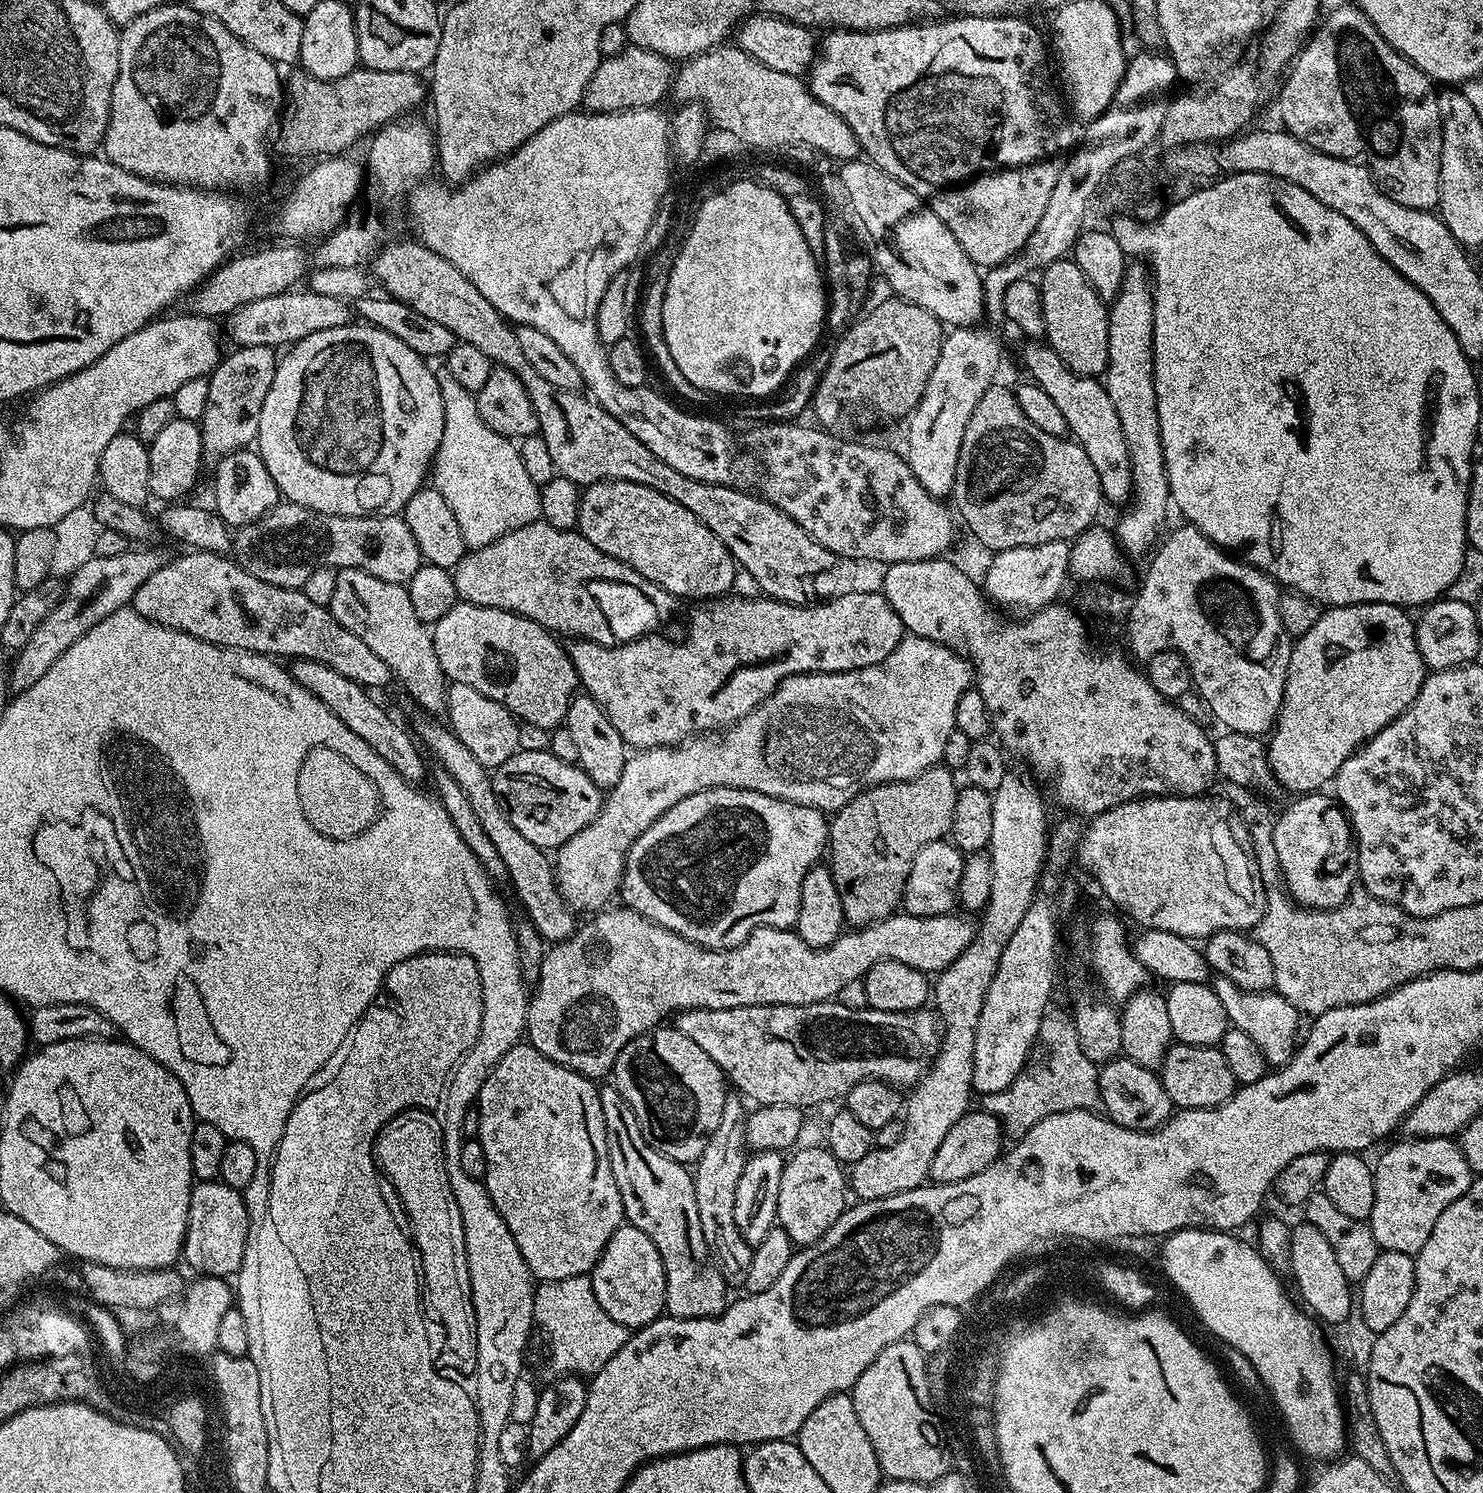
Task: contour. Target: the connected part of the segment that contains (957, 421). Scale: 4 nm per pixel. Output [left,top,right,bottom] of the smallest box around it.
[907,326,1001,497]

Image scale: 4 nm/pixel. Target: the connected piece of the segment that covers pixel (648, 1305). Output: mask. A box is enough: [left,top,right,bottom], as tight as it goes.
[590,1223,666,1330]

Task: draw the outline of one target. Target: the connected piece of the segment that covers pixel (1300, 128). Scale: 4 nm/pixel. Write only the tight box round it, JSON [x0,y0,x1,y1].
[1280,4,1442,212]

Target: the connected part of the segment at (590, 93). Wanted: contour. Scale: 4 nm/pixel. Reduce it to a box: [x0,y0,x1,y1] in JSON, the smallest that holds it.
[583,46,673,112]

